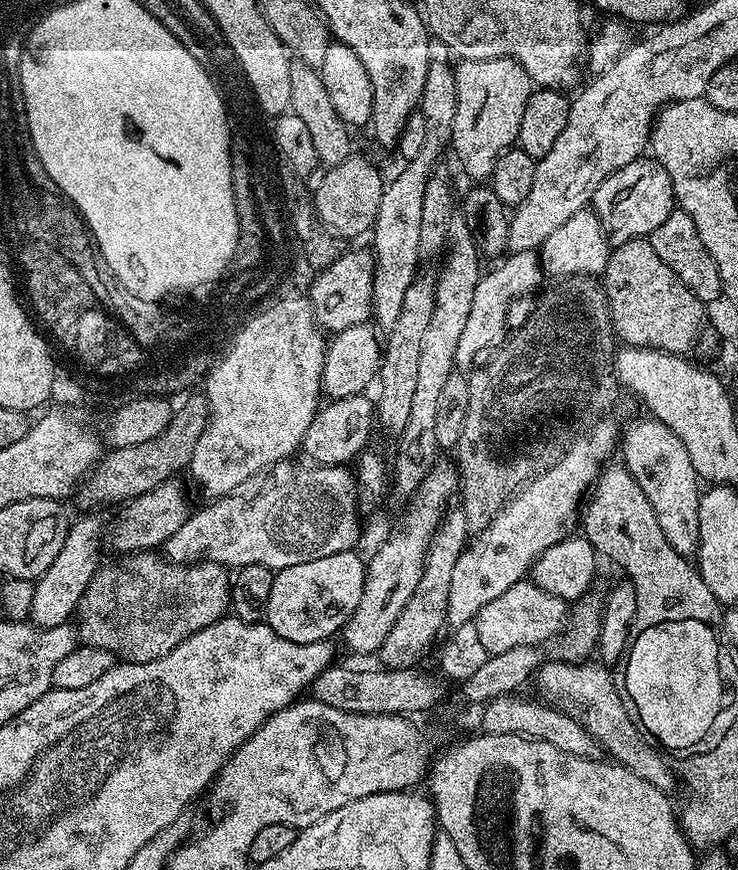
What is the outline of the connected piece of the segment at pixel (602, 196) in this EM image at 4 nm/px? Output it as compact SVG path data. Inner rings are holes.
M641 158L614 170L595 188L590 201L591 211L600 220L609 245L625 244L631 240L651 237L652 232L670 218L674 197L670 174L655 158Z

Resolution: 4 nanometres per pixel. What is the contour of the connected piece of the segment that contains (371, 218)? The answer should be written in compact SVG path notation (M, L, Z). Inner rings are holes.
M353 154L346 162L339 164L336 168L328 168L325 176L321 178L320 185L314 188L314 212L319 223L325 229L337 232L340 236L360 236L371 233L376 224L378 214L378 202L382 202L384 193L385 177L380 177L380 172L368 160L363 160L360 154Z

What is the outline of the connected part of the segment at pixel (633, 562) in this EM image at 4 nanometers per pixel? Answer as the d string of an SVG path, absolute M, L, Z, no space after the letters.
M623 463L611 464L601 467L583 505L582 534L592 543L597 554L609 556L618 567L628 571L625 573L632 581L638 602L632 630L634 634L646 634L654 630L650 622L656 622L658 628L658 622L672 616L668 614L672 610L670 606L702 606L704 602L700 602L698 596L710 595L710 586L702 582L699 567L666 542L666 534L662 534L658 518L654 518L650 498L642 494L642 486L634 482Z

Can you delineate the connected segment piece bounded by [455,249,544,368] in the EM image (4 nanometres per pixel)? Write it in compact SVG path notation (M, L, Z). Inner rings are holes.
M535 249L511 253L497 265L496 269L481 275L478 286L474 290L474 301L470 306L469 317L466 318L466 328L462 330L458 340L455 360L459 367L471 367L476 362L475 358L482 352L503 343L508 334L506 322L510 304L514 300L530 295L539 286L542 278L544 279L544 271L540 267L539 253ZM516 260L524 260L524 268L520 268L520 272L512 268ZM508 268L512 268L512 272L508 272Z

